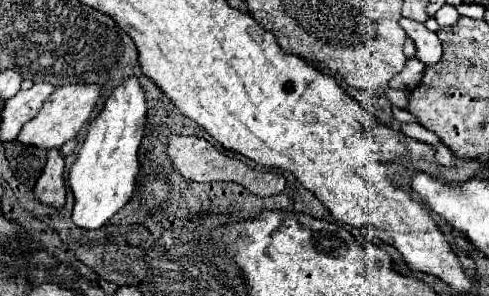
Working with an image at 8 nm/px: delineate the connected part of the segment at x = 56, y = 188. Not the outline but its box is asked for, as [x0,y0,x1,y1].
[34,150,64,208]

